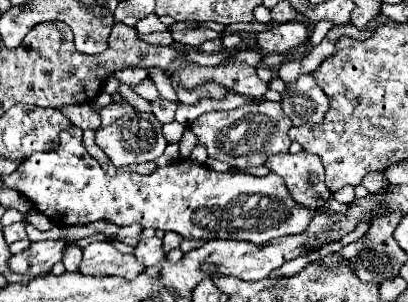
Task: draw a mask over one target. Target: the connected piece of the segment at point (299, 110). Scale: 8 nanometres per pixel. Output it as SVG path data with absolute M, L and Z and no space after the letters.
M307 73L301 75L295 83L287 85L281 107L293 125L321 123L323 115L329 109L329 99L317 81L313 81L313 73Z

